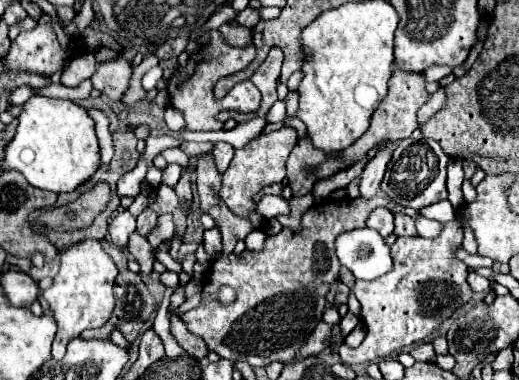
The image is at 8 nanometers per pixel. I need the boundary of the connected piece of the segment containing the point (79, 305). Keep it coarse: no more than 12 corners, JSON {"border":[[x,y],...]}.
{"border":[[100,239],[60,255],[42,293],[56,323],[52,357],[102,327],[118,269]]}

